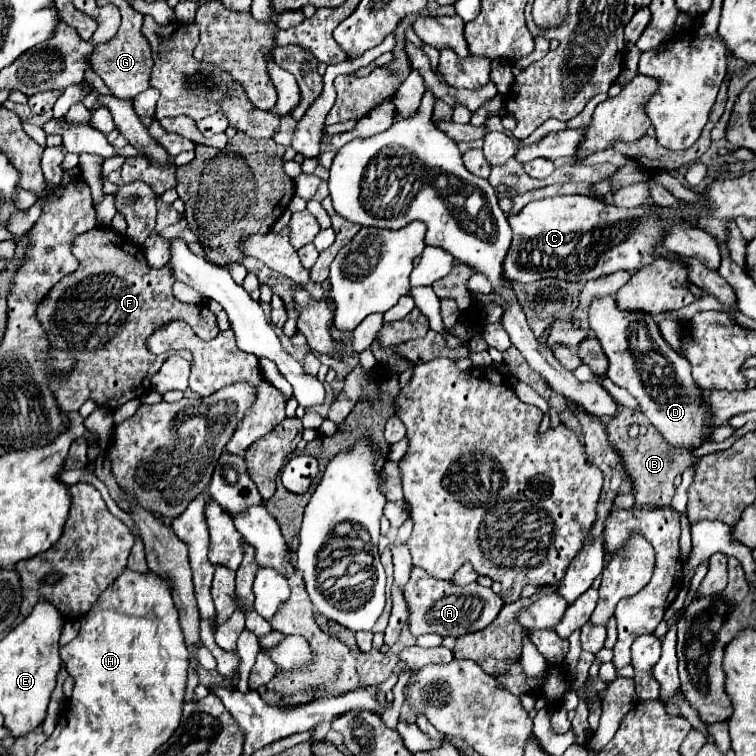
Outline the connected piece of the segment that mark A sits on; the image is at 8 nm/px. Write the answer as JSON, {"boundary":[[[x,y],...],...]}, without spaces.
{"boundary":[[[413,567],[411,579],[405,589],[405,603],[409,607],[409,631],[419,637],[425,633],[437,633],[441,637],[461,637],[467,633],[475,633],[487,627],[503,607],[503,599],[495,595],[489,587],[481,587],[479,583],[469,583],[465,587],[453,585],[451,581],[435,579],[419,567]]]}

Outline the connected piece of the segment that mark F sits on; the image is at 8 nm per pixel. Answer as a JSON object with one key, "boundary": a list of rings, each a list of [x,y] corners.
{"boundary":[[[95,227],[95,229],[85,231],[85,233],[81,233],[79,237],[75,237],[75,241],[71,243],[71,251],[73,251],[73,255],[75,255],[77,261],[79,261],[79,269],[77,269],[75,273],[63,277],[63,279],[61,279],[61,281],[59,281],[59,283],[49,291],[49,293],[47,293],[47,297],[45,297],[45,299],[39,303],[39,307],[37,307],[37,319],[39,319],[39,323],[43,325],[45,333],[49,335],[51,345],[57,347],[57,349],[65,349],[65,351],[73,353],[73,357],[77,359],[77,365],[75,365],[75,371],[71,373],[71,377],[67,377],[67,379],[55,379],[55,381],[51,383],[53,393],[55,393],[55,399],[57,399],[57,403],[59,403],[59,407],[61,407],[63,413],[79,411],[79,407],[81,407],[87,399],[93,399],[93,401],[97,403],[97,407],[117,409],[117,407],[121,407],[123,403],[127,403],[129,399],[137,399],[141,393],[149,391],[149,387],[151,387],[151,377],[161,369],[161,365],[163,365],[163,361],[165,361],[167,357],[151,355],[151,353],[147,351],[147,347],[145,347],[145,341],[147,341],[147,337],[149,337],[155,329],[159,329],[159,327],[165,325],[167,321],[183,319],[185,323],[189,323],[189,325],[193,327],[193,331],[197,333],[197,337],[199,337],[199,339],[205,339],[205,341],[217,337],[219,327],[217,327],[217,323],[215,323],[215,315],[209,311],[209,307],[207,307],[207,305],[189,305],[189,303],[181,303],[181,301],[177,301],[177,299],[173,297],[173,289],[171,289],[171,287],[173,287],[173,279],[175,279],[173,273],[171,273],[171,265],[165,265],[165,267],[161,267],[161,269],[151,269],[151,267],[147,265],[147,261],[145,261],[143,249],[141,249],[139,245],[135,245],[133,241],[129,241],[129,237],[115,233],[111,227]]]}

